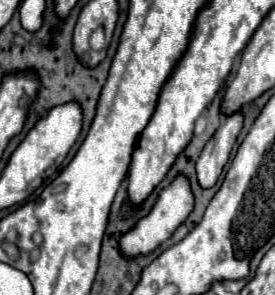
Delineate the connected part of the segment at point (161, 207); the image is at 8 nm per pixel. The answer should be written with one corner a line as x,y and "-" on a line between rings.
179,176
173,180
173,184
169,184
157,198
157,204
153,206
153,210
149,212
149,216
145,216
143,220
137,222
137,226
123,234
121,240
119,240
119,246
121,250
129,256
129,258
135,258
135,256
143,256
143,254
149,254
153,252
161,242
165,242
173,232
175,228
189,216
189,212
193,210
193,194
191,194
191,188
189,188
189,182
187,178

